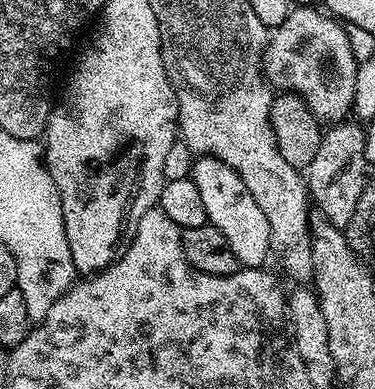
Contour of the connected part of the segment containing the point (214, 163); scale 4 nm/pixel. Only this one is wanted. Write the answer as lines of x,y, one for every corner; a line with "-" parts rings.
205,155
194,160
195,173
193,180
200,190
202,204
205,205
207,222
221,229
225,241
229,241
229,249
237,253
240,264
244,268
262,268
263,263
272,254
271,238
269,237
269,221
265,221
265,213
261,213
261,205
253,201
253,193
245,189
245,181
225,161
212,155

